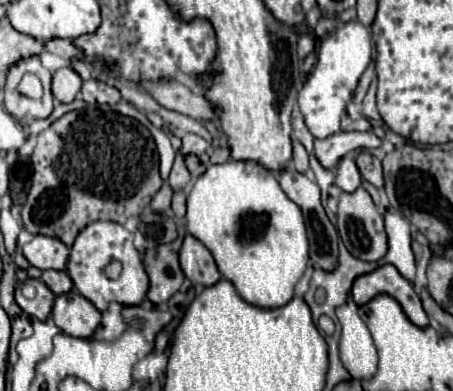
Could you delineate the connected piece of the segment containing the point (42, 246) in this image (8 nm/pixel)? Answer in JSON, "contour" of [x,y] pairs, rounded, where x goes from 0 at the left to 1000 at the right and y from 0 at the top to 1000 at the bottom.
{"contour":[[[75,604],[75,614],[49,639],[57,665],[88,691],[141,691],[146,660],[155,650],[155,639],[132,614],[106,604]]]}

